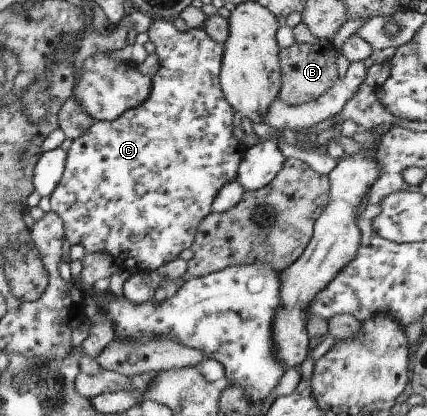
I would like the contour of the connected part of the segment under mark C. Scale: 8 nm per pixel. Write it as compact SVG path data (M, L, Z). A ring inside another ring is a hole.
M153 19L153 22L147 28L148 40L154 46L154 53L158 56L159 69L156 74L150 79L151 88L149 91L149 96L141 102L141 104L135 105L133 108L127 109L125 112L122 112L118 117L115 117L110 121L95 121L81 136L75 137L69 146L69 149L66 151L66 157L64 160L64 167L62 170L61 178L58 180L58 183L55 185L55 188L51 191L49 197L50 210L53 211L56 215L60 216L62 220L64 237L67 238L70 245L80 244L85 249L86 253L107 253L111 255L113 260L117 262L117 266L121 269L125 269L132 273L149 273L155 271L156 268L159 268L162 264L166 262L175 260L179 256L181 250L185 248L190 248L191 243L193 242L193 237L198 225L198 222L207 214L210 213L209 207L211 206L213 198L215 198L216 192L221 188L225 183L228 183L230 180L236 178L236 170L241 160L243 148L241 143L237 142L235 138L231 135L231 116L233 116L234 110L229 106L229 103L225 100L223 96L220 82L218 81L218 74L220 71L220 62L222 57L223 45L211 40L210 36L207 36L207 33L203 29L189 29L186 32L179 32L173 23L170 20L166 19Z

